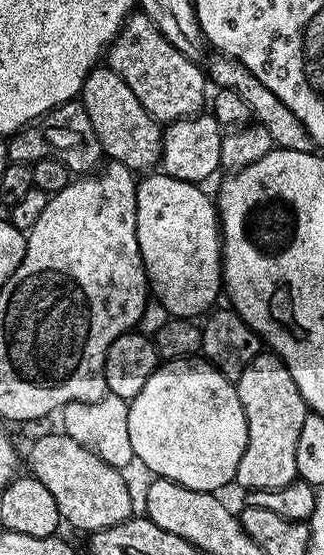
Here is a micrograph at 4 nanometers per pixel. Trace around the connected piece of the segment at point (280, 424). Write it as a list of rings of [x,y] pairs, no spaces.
[[[272,353],[257,355],[235,380],[235,386],[247,421],[247,445],[239,457],[236,486],[245,487],[246,492],[279,489],[297,478],[295,445],[307,414],[303,393],[299,393],[299,385],[295,385],[284,361]]]

